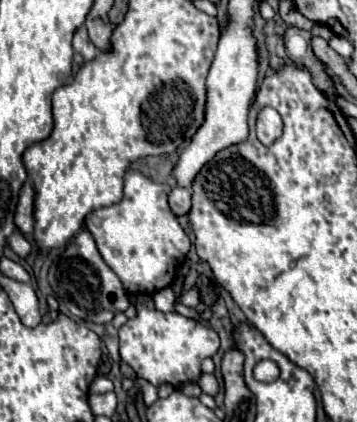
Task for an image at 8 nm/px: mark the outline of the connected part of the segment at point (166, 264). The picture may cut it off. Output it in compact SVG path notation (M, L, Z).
M128 171L122 201L86 217L86 229L92 233L102 259L118 275L128 295L152 295L168 287L174 281L178 259L190 251L190 239L168 207L168 193L170 185L160 185L136 171Z

